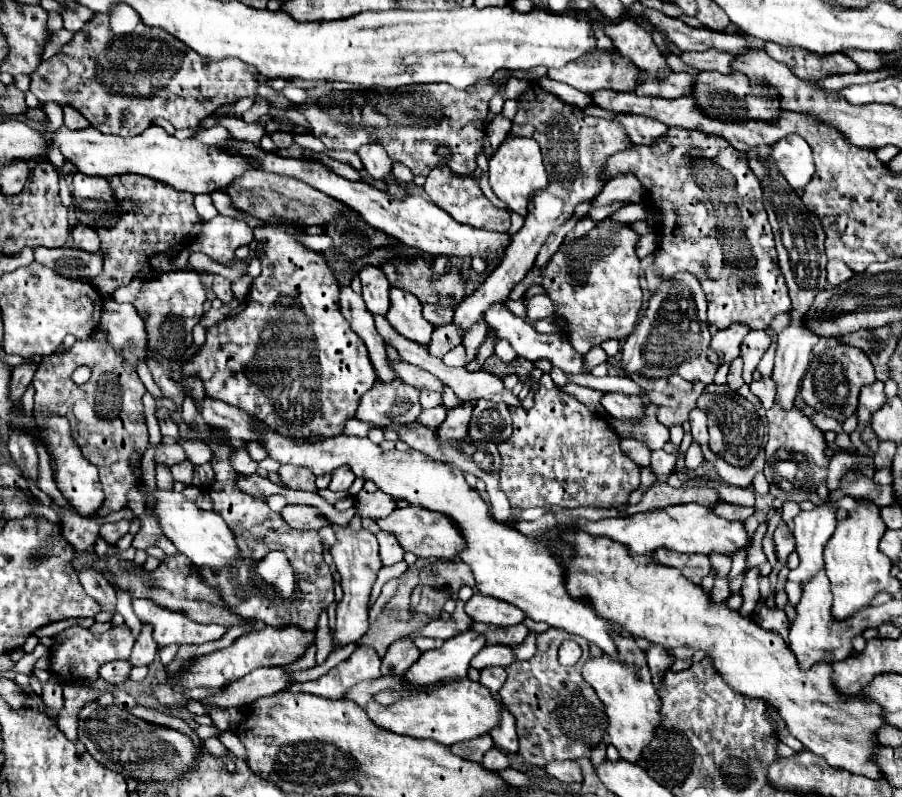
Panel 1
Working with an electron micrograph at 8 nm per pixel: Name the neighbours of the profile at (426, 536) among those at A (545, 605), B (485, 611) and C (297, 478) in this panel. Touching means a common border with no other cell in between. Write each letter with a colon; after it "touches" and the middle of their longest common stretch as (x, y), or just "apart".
A: touches (451, 518)
B: apart
C: apart

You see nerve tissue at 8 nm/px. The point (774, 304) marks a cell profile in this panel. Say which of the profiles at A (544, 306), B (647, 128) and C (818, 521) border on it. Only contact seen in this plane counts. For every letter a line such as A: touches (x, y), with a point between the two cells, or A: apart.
A: apart
B: touches (653, 141)
C: apart

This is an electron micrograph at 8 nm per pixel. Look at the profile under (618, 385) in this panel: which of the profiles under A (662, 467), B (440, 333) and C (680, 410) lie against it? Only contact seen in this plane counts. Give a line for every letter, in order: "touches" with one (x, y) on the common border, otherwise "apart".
A: apart
B: apart
C: touches (638, 384)

